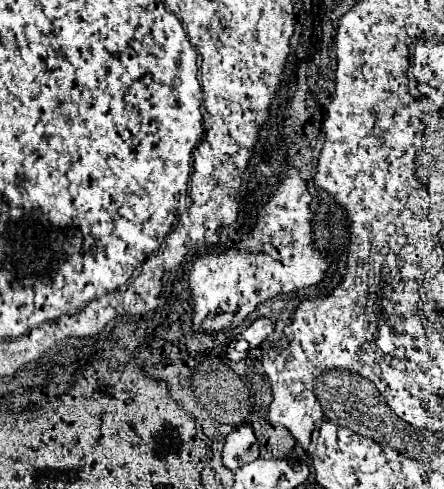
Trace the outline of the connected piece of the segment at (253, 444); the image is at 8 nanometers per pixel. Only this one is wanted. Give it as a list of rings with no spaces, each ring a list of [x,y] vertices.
[[[242,426],[226,436],[226,444],[224,444],[224,452],[222,452],[226,468],[236,470],[236,468],[256,460],[258,456],[260,456],[258,442],[256,442],[252,428]]]

